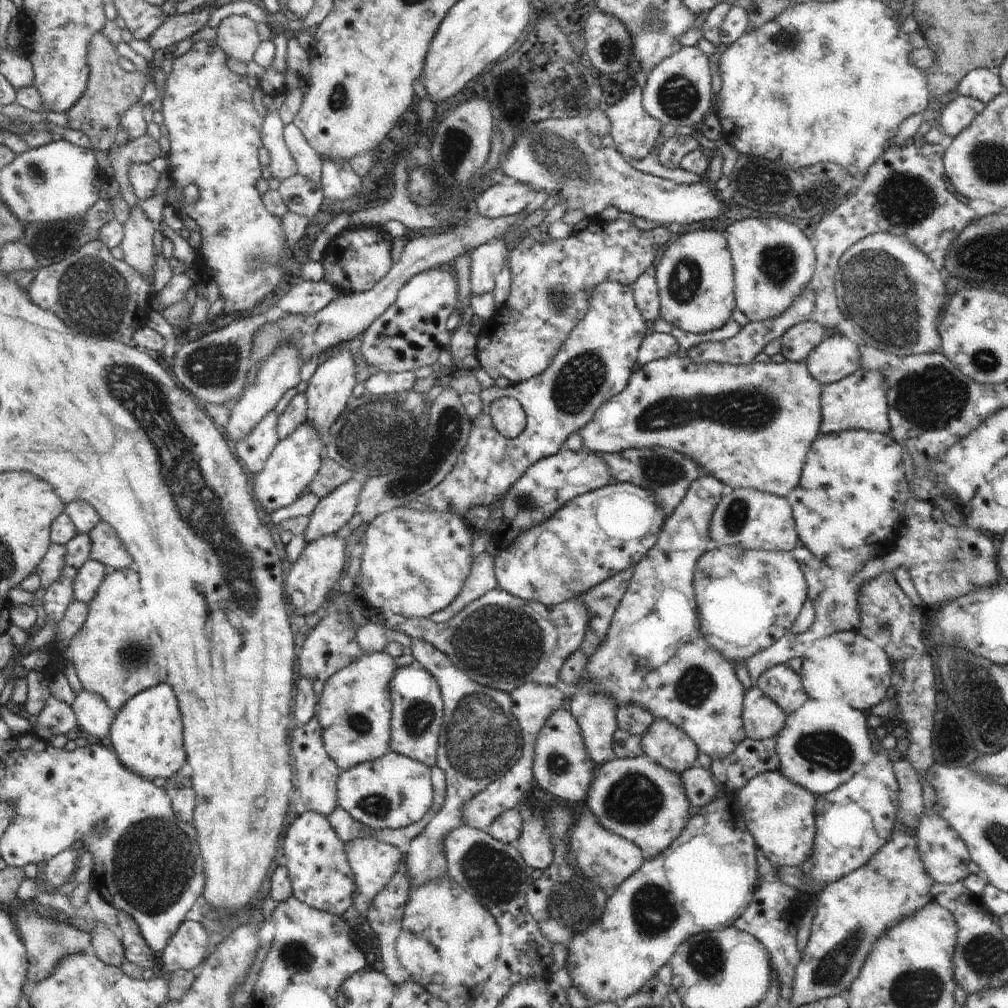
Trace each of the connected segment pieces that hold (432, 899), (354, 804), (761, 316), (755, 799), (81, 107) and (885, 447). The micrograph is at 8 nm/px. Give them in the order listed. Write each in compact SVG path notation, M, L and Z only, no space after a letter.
M444 874L426 884L414 885L408 892L408 902L404 906L401 930L396 942L396 956L412 981L420 986L440 984L442 987L464 986L472 990L483 984L496 968L496 958L500 952L501 932L496 919L470 892L464 890L450 874Z
M392 750L356 768L340 771L336 782L337 803L354 820L374 829L405 828L422 820L432 808L430 768Z
M750 218L734 222L724 232L734 268L736 308L750 322L778 318L804 292L814 276L816 254L812 240L782 218Z
M766 771L751 778L738 791L744 824L774 867L802 866L814 848L816 796L784 778L778 771Z
M101 32L90 40L87 49L89 78L86 91L72 109L65 113L69 128L84 132L90 140L91 148L104 153L112 150L122 116L142 97L152 74L151 70L146 73L128 73L119 66L118 58L116 48Z
M850 429L847 431L838 431L836 434L819 435L812 442L812 446L808 451L798 486L786 496L786 500L792 509L796 532L798 533L801 544L808 548L816 558L820 558L824 564L828 564L830 568L841 570L848 574L858 574L866 566L868 560L872 560L877 556L884 556L898 542L900 528L904 526L906 500L911 497L910 484L906 480L904 471L900 447L890 434L885 435L879 432L870 432L866 429Z

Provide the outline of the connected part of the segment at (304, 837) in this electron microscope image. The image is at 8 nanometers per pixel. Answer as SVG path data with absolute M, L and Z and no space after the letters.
M306 811L297 817L287 828L282 846L293 895L312 908L342 916L348 908L353 907L356 890L353 872L345 852L345 843L336 836L327 817L322 814Z

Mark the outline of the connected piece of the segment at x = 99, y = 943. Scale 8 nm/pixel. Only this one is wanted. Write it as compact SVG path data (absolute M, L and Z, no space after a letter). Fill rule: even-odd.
M95 922L90 932L92 948L94 949L94 955L100 958L103 963L119 967L125 960L123 946L108 927L102 922Z

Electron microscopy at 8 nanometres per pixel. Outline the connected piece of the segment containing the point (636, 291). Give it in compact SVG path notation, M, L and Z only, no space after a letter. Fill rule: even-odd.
M646 272L642 274L630 287L636 306L645 322L658 320L661 317L661 302L653 273Z

